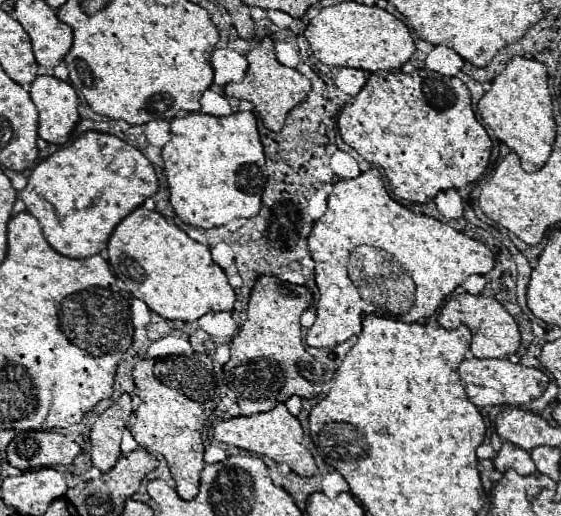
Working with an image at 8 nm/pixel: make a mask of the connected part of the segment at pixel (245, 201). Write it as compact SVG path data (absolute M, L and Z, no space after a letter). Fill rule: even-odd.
M185 112L181 116L175 116L171 120L171 138L169 138L167 146L163 146L163 168L165 168L165 176L169 182L171 206L185 224L209 230L213 226L227 226L235 218L251 218L261 208L261 192L265 186L265 154L263 154L263 144L259 140L259 134L255 128L255 116L251 112L231 112L227 116L209 116L209 114L201 114L201 112Z

